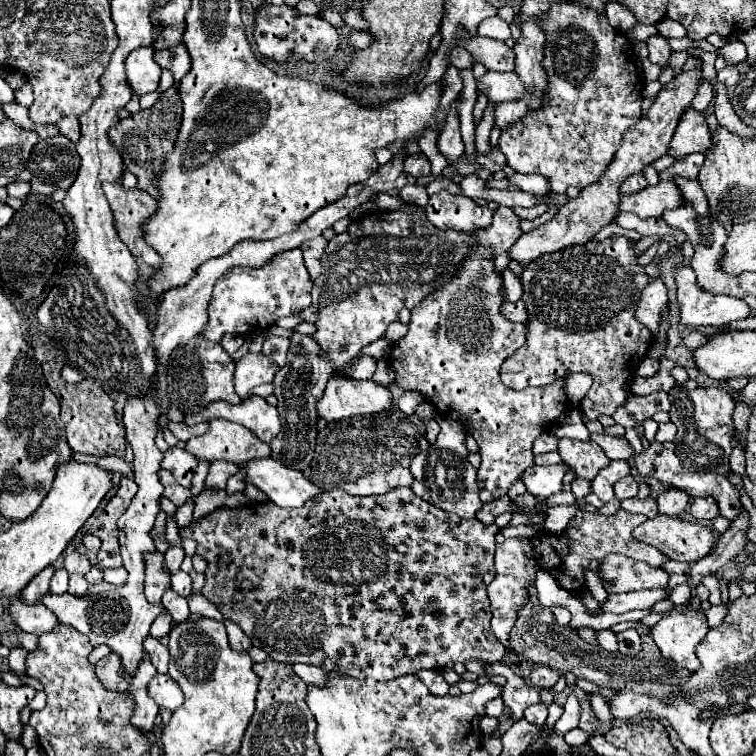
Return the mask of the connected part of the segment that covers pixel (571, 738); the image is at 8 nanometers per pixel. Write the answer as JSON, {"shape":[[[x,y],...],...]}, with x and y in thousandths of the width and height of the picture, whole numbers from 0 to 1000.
{"shape":[[[766,963],[757,964],[746,974],[746,978],[755,988],[765,988],[775,984],[779,979],[779,972]]]}

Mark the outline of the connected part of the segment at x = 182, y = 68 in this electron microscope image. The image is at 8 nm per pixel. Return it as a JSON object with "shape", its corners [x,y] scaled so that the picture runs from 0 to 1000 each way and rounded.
{"shape":[[[233,60],[230,65],[209,65],[204,67],[204,81],[222,91],[230,99],[230,107],[241,107],[241,102],[251,94],[251,73],[246,70],[246,60]]]}

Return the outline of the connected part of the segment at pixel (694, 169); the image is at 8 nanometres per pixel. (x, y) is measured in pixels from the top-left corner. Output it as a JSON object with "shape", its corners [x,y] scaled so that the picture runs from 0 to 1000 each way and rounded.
{"shape":[[[915,202],[910,208],[902,208],[892,213],[881,226],[873,229],[873,239],[892,239],[894,234],[907,234],[907,237],[923,237],[926,221],[931,216],[931,202]]]}

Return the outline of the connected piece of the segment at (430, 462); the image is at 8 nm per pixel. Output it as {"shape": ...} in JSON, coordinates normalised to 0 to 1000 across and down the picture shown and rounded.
{"shape":[[[577,546],[577,560],[582,562],[582,575],[577,581],[574,589],[569,589],[566,597],[553,599],[553,604],[545,610],[545,628],[548,628],[548,639],[545,639],[545,649],[577,668],[579,673],[587,673],[593,679],[603,679],[611,687],[627,687],[632,673],[638,671],[635,660],[632,660],[632,642],[630,642],[630,620],[619,612],[619,594],[614,589],[614,578],[616,578],[616,567],[598,554],[585,552],[582,546]]]}

